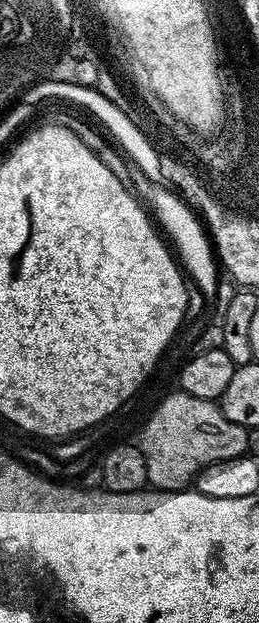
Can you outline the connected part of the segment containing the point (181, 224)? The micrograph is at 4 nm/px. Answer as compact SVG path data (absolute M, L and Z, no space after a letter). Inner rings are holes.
M136 165L129 167L129 181L135 190L135 193L139 196L143 196L150 200L150 210L155 220L155 223L159 226L159 229L174 242L173 247L177 254L179 263L183 266L185 273L194 281L202 290L212 290L216 286L216 270L218 271L218 264L216 256L201 224L201 221L197 218L195 211L188 207L184 203L182 198L169 187L163 185L155 185L150 182L149 178L144 175L141 168Z

